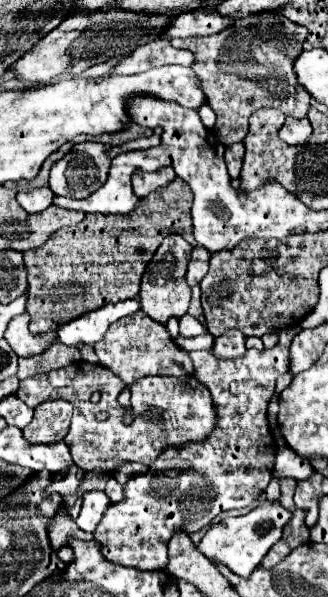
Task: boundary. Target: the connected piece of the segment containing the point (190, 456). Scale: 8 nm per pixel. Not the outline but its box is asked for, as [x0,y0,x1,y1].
[93,326,301,570]

